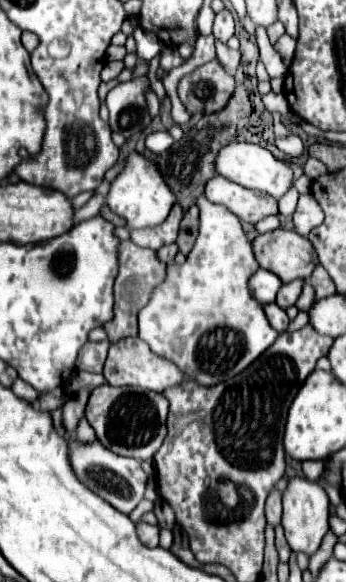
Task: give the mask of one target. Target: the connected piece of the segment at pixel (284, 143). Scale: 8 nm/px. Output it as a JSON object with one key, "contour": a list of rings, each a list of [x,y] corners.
{"contour":[[[288,134],[286,138],[274,138],[274,144],[278,150],[282,150],[284,154],[288,154],[292,158],[302,156],[302,152],[304,152],[304,144],[296,134]]]}

